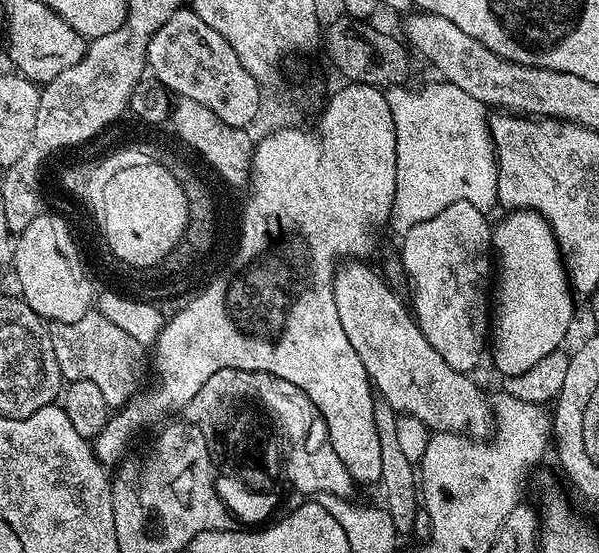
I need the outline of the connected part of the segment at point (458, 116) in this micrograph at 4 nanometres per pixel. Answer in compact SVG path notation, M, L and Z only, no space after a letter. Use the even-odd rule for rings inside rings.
M437 79L434 85L425 85L422 89L405 89L406 87L389 87L384 90L387 99L387 107L391 107L391 115L395 123L395 147L397 148L397 162L395 163L395 199L393 200L393 210L389 212L389 221L397 235L403 235L415 227L415 223L427 223L427 219L435 219L439 211L446 207L451 207L451 203L466 201L471 203L471 207L489 211L497 205L497 156L493 150L493 140L489 134L489 118L487 107L479 99L474 99L467 95L460 87L455 87L451 82L444 79Z

